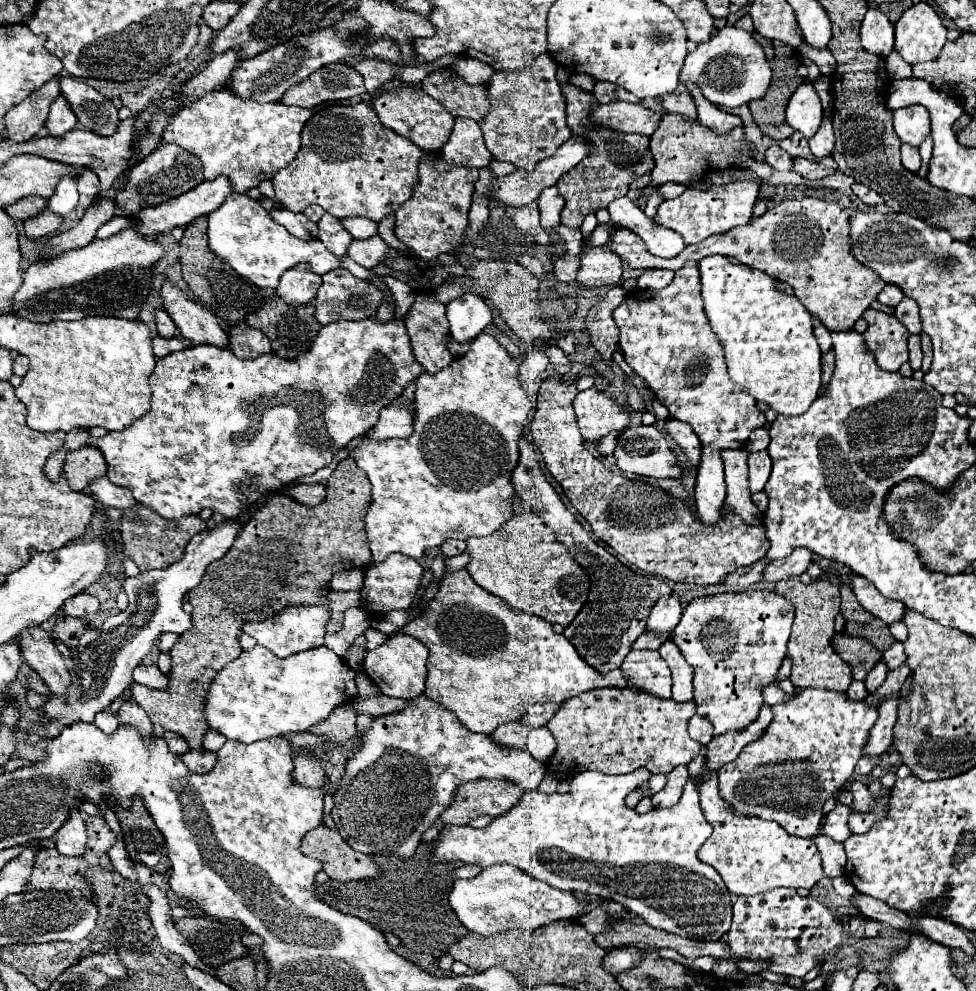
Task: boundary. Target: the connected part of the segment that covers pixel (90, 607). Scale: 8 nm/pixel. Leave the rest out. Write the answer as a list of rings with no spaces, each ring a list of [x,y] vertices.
[[[80,592],[80,596],[72,596],[72,600],[64,602],[62,608],[68,616],[76,616],[76,618],[84,618],[88,614],[94,614],[100,610],[100,604],[94,596],[90,596],[88,592]]]

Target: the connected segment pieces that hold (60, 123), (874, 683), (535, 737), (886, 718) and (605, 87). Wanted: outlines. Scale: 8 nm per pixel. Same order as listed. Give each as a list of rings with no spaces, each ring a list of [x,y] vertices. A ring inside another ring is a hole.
[[[60,94],[52,106],[50,106],[50,116],[48,116],[48,122],[46,122],[46,128],[50,130],[52,136],[62,136],[66,132],[70,132],[76,124],[76,116],[68,104],[68,100]]]
[[[878,662],[878,664],[868,672],[868,678],[864,680],[864,684],[868,686],[868,692],[874,692],[874,690],[884,682],[886,672],[888,672],[888,668],[884,666],[884,662]]]
[[[546,726],[540,728],[532,728],[528,734],[528,742],[526,742],[528,752],[538,760],[538,762],[548,762],[556,750],[556,742],[550,734],[550,730]]]
[[[898,694],[890,696],[888,700],[882,702],[880,706],[880,716],[868,736],[868,744],[864,746],[864,754],[866,756],[880,756],[884,752],[888,752],[888,748],[892,746],[892,728],[896,724],[896,706],[898,706]]]
[[[596,82],[594,92],[596,100],[600,104],[608,104],[608,102],[616,102],[616,100],[628,100],[628,102],[638,102],[638,98],[634,94],[628,94],[624,88],[612,84],[612,82]]]

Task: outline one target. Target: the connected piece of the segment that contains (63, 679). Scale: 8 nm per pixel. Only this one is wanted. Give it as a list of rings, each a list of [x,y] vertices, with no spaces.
[[[42,626],[20,632],[20,650],[32,670],[50,686],[50,692],[64,694],[70,686],[70,674],[62,654],[54,646],[50,634]]]

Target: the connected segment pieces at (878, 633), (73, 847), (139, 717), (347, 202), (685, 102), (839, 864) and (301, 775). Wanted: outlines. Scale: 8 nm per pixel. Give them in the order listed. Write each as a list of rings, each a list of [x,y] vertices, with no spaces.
[[[874,622],[874,624],[866,624],[862,636],[866,636],[870,642],[874,642],[874,646],[878,650],[888,648],[888,644],[894,644],[894,636],[890,634],[888,626],[884,622]]]
[[[72,810],[66,824],[56,832],[56,850],[64,856],[82,856],[86,852],[86,826],[80,810]]]
[[[128,698],[128,700],[120,706],[118,718],[120,718],[122,724],[136,726],[144,736],[152,734],[152,722],[150,722],[150,718],[146,716],[146,712],[144,712],[132,698]]]
[[[332,104],[316,112],[306,122],[302,130],[302,148],[296,160],[280,170],[272,178],[272,184],[276,190],[276,198],[292,212],[302,212],[306,206],[318,204],[328,214],[340,220],[348,216],[364,216],[380,222],[384,216],[396,212],[396,208],[400,208],[412,196],[412,188],[418,182],[418,164],[420,160],[424,160],[424,156],[426,152],[420,150],[416,144],[382,126],[370,104]]]
[[[676,90],[668,96],[662,96],[662,106],[666,112],[676,112],[676,114],[682,114],[686,116],[688,120],[696,120],[696,106],[694,106],[694,98],[690,96],[688,90]]]
[[[818,834],[814,838],[814,844],[818,846],[818,852],[822,856],[824,872],[830,878],[836,878],[836,876],[845,874],[846,854],[844,854],[844,844],[828,838],[826,834]]]
[[[296,754],[294,756],[294,780],[302,786],[322,788],[326,782],[326,774],[320,768],[320,762],[312,754]]]

